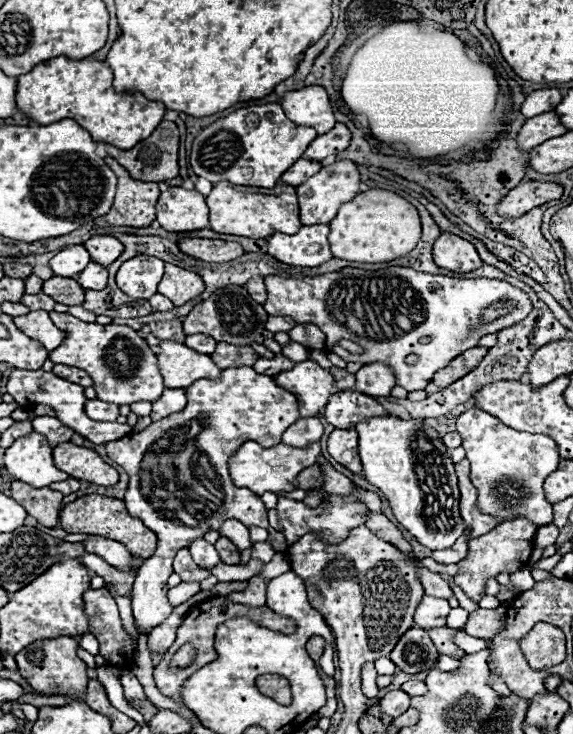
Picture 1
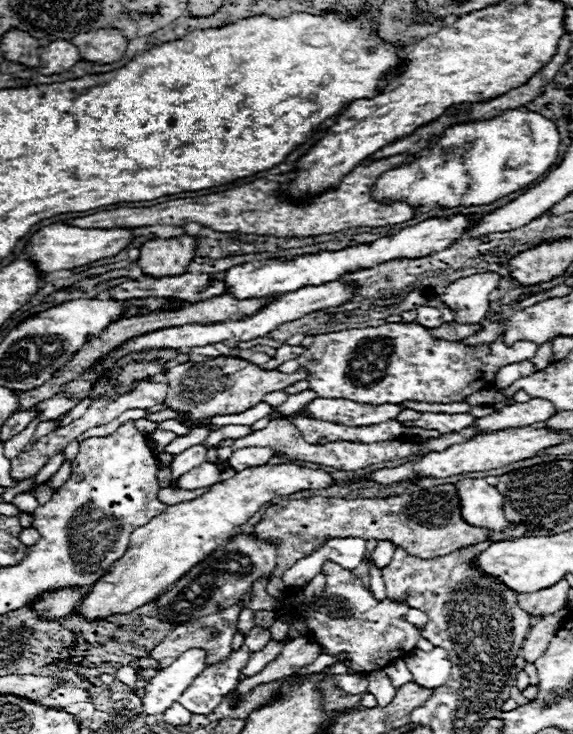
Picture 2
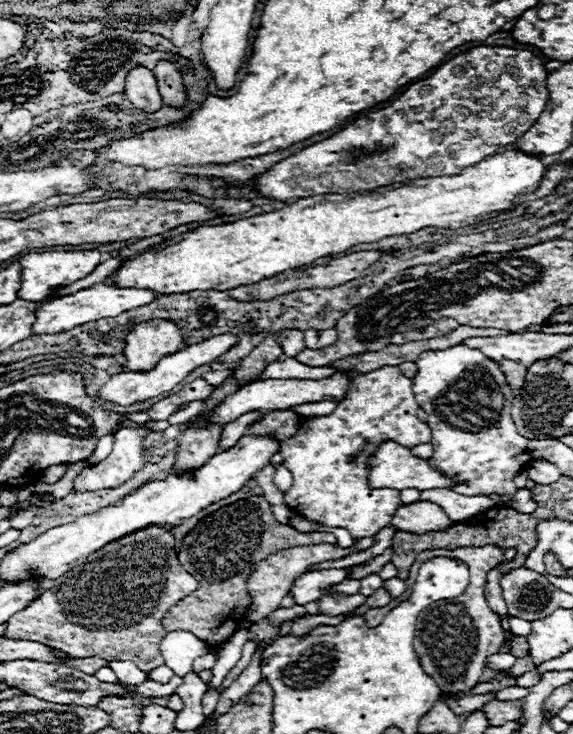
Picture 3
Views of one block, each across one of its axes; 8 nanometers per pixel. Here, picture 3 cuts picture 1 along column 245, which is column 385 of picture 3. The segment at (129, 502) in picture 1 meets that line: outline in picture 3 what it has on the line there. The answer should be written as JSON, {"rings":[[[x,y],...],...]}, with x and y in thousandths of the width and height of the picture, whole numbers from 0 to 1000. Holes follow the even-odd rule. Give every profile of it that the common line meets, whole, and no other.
{"rings":[[[695,499],[625,510],[607,540],[579,564],[538,569],[517,594],[489,605],[492,632],[513,651],[499,670],[499,687],[545,711],[604,719],[618,733],[660,728],[684,708],[702,681],[695,668],[642,665],[642,627],[670,599],[691,599],[712,610],[750,602],[750,580],[726,567],[729,556],[719,518]]]}

